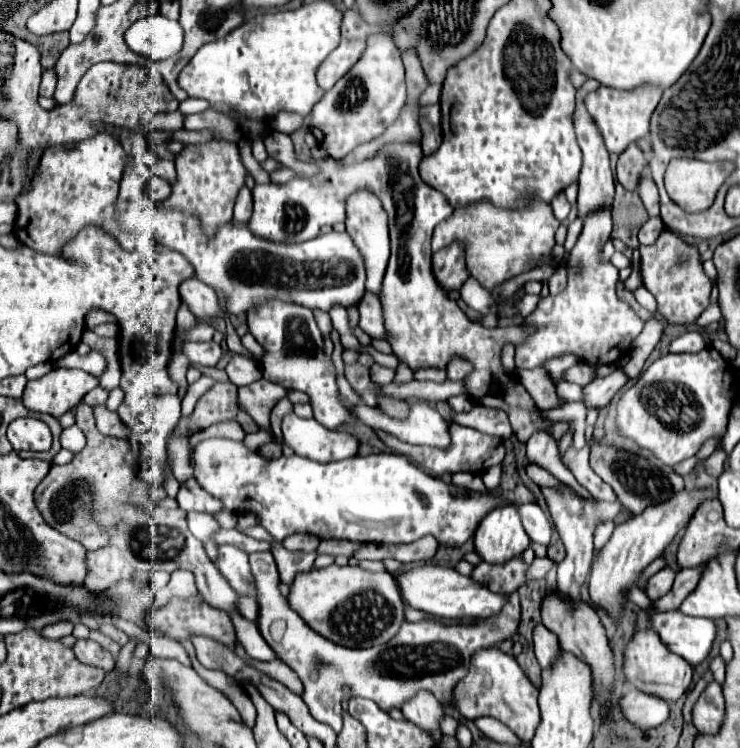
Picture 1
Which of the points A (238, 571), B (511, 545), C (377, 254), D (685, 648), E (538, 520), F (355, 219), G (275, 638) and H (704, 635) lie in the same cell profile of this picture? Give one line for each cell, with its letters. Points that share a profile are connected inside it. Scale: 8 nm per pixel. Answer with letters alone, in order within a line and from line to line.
A
B
C F
D H
E
G

